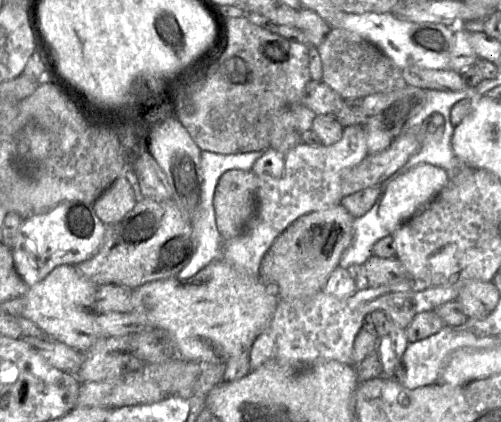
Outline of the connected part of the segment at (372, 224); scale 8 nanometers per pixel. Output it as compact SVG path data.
M382 194L369 210L353 222L353 241L342 254L339 265L347 269L351 265L364 265L372 256L372 248L376 241L390 235L381 225L378 218L378 207Z

